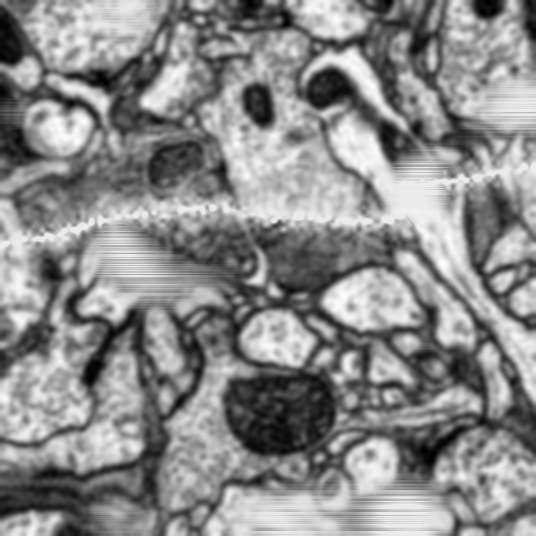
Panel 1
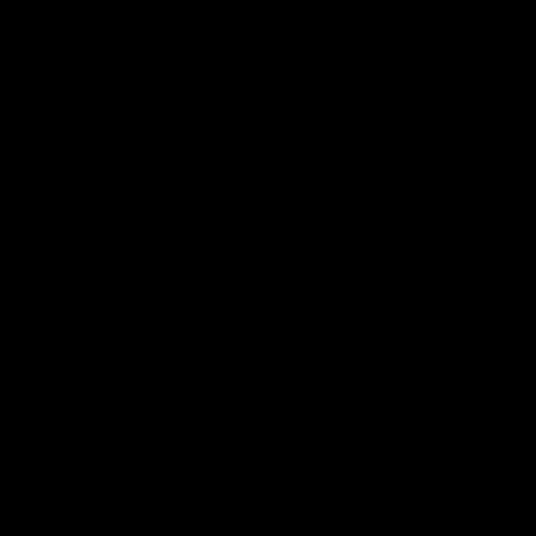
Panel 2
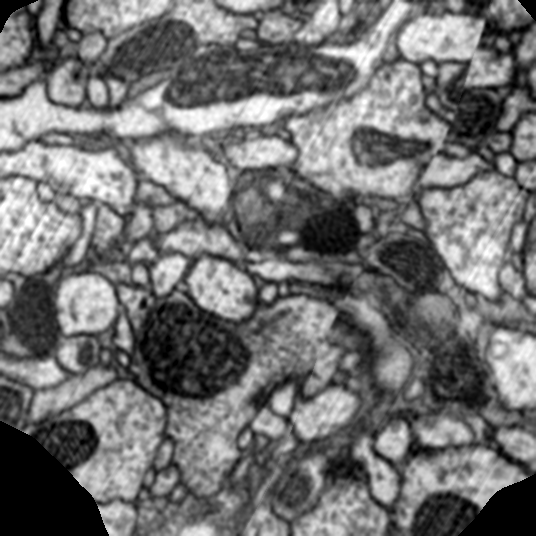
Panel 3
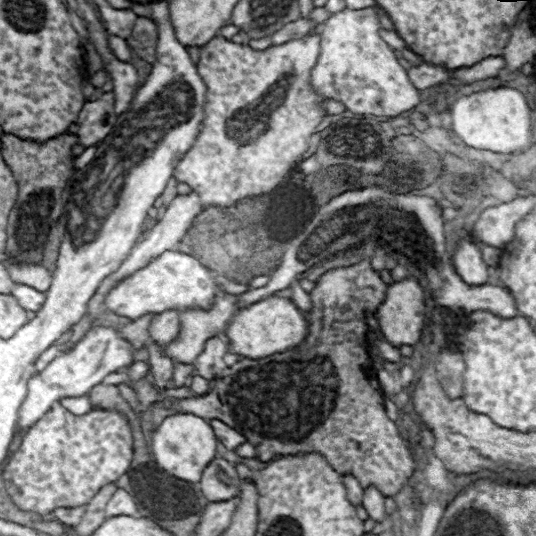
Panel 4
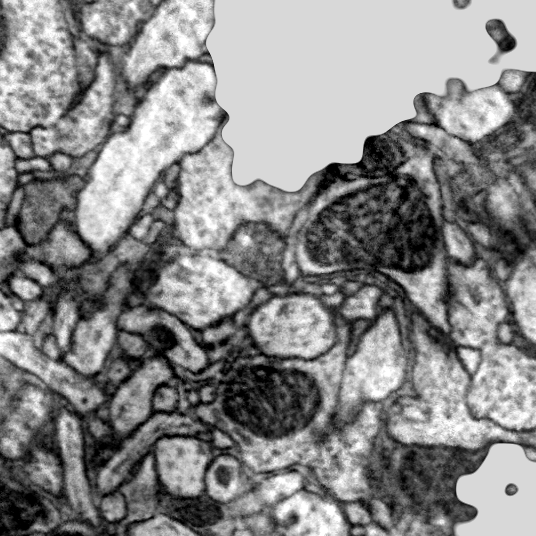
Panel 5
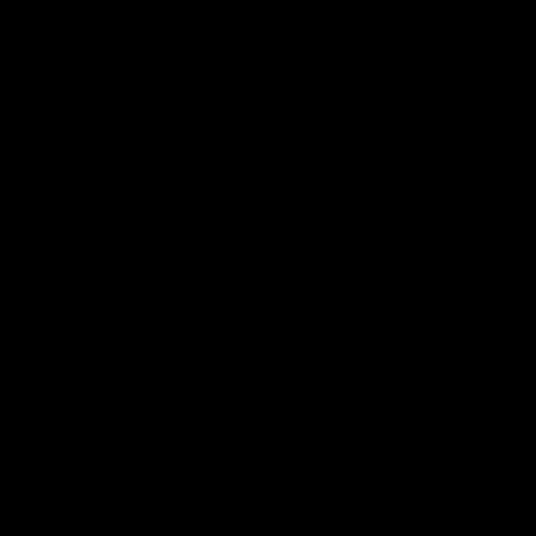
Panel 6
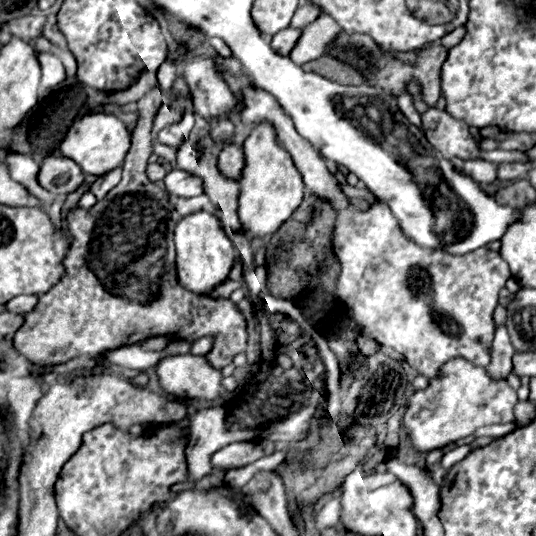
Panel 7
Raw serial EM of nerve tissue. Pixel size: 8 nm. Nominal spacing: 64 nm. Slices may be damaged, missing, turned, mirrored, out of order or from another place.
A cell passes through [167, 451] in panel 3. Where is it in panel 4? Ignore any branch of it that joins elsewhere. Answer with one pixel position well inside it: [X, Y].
[354, 492]

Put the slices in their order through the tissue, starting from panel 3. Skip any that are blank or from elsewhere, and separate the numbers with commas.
3, 4, 7, 1, 5

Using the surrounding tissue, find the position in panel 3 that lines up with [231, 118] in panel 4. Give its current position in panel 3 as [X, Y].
[365, 129]

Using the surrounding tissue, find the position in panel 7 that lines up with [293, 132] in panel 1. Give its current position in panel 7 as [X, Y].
[424, 284]

